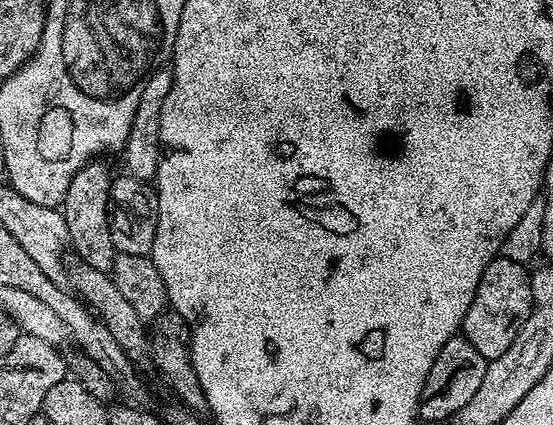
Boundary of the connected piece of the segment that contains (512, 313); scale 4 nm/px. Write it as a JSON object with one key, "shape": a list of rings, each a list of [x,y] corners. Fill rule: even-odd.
{"shape":[[[497,257],[486,265],[482,277],[478,281],[478,289],[474,293],[474,301],[470,301],[470,309],[466,309],[462,334],[465,339],[482,353],[486,360],[502,357],[510,345],[514,345],[514,337],[522,329],[522,325],[532,312],[532,280],[525,264]]]}

